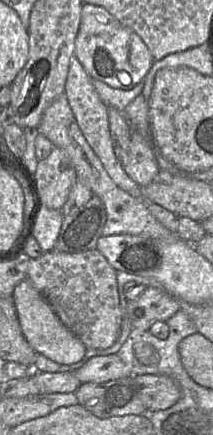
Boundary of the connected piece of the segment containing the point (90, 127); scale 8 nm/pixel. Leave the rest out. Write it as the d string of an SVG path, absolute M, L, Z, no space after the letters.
M75 54L71 57L70 60L69 71L65 84L65 95L84 137L86 138L95 154L101 160L104 168L106 169L113 182L132 197L136 199L142 199L146 205L148 203L152 203L143 199L140 186L128 176L127 172L118 160L114 151L113 141L109 128L109 119L107 113L108 107L100 99L92 83L92 78L86 72Z

